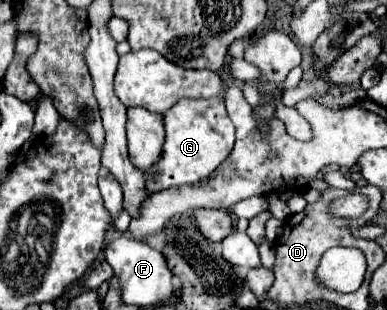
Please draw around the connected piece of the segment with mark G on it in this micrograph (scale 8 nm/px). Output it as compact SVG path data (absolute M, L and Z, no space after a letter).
M179 99L163 115L163 121L167 139L163 143L161 159L147 171L145 189L149 195L175 185L189 185L207 179L233 149L235 127L221 99Z

